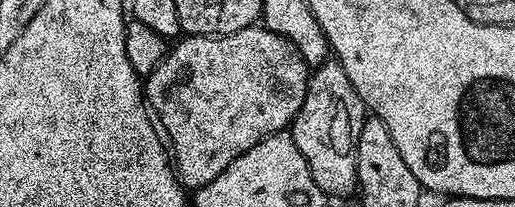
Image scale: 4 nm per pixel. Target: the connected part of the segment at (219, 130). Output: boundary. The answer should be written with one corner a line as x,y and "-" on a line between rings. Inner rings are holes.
258,23
223,37
186,35
178,43
145,78
144,96
168,142
179,181
193,191
212,183
248,147
256,147
268,135
283,132
293,122
304,103
308,66
290,41

